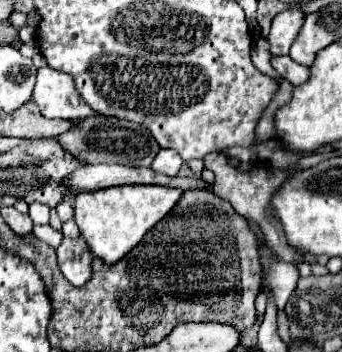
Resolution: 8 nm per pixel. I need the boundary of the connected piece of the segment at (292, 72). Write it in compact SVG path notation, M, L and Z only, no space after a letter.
M289 56L271 58L271 66L279 72L283 80L289 80L291 84L305 84L309 80L309 68L293 62Z

